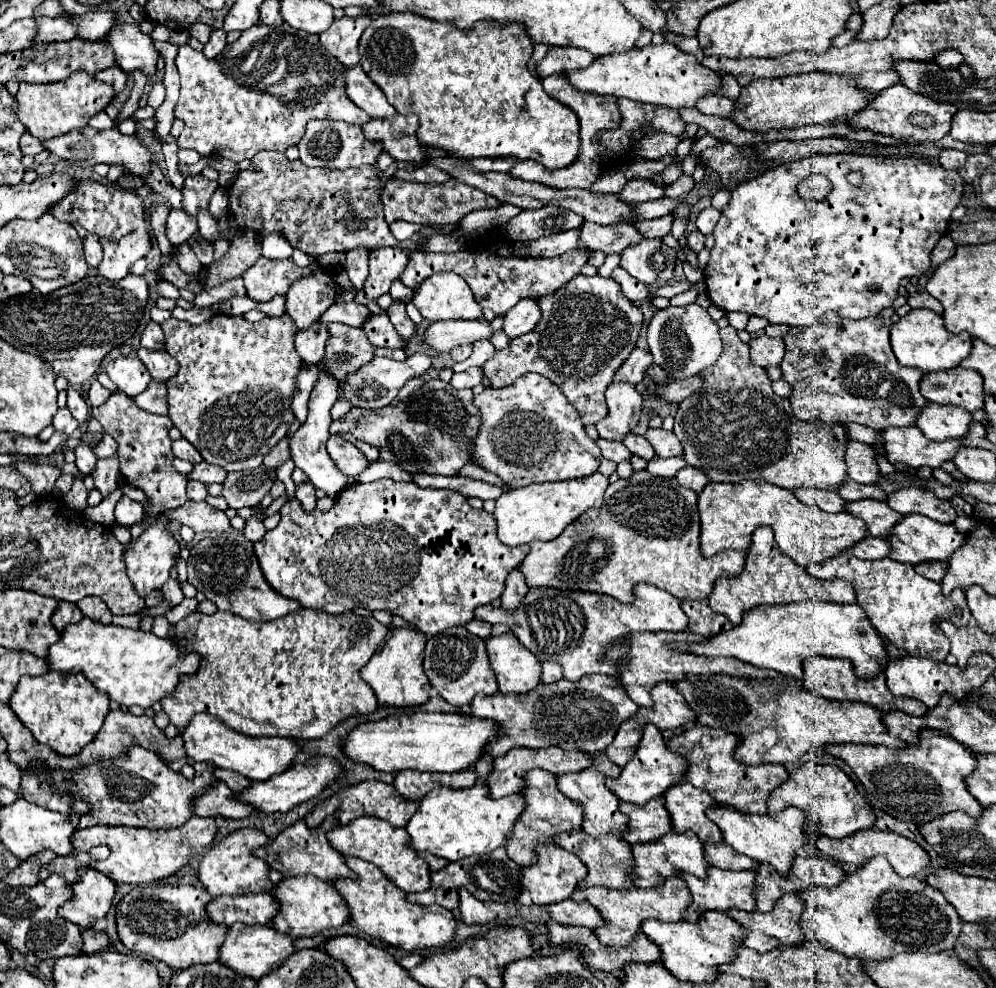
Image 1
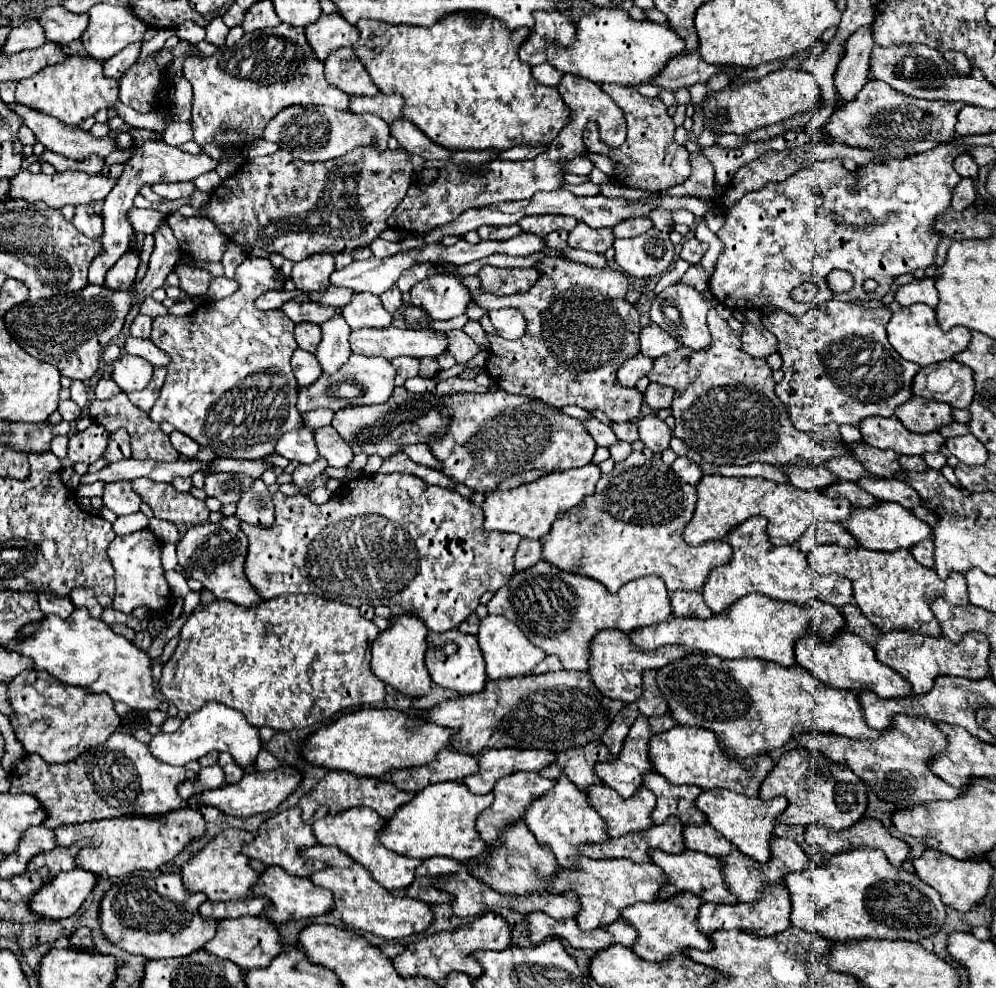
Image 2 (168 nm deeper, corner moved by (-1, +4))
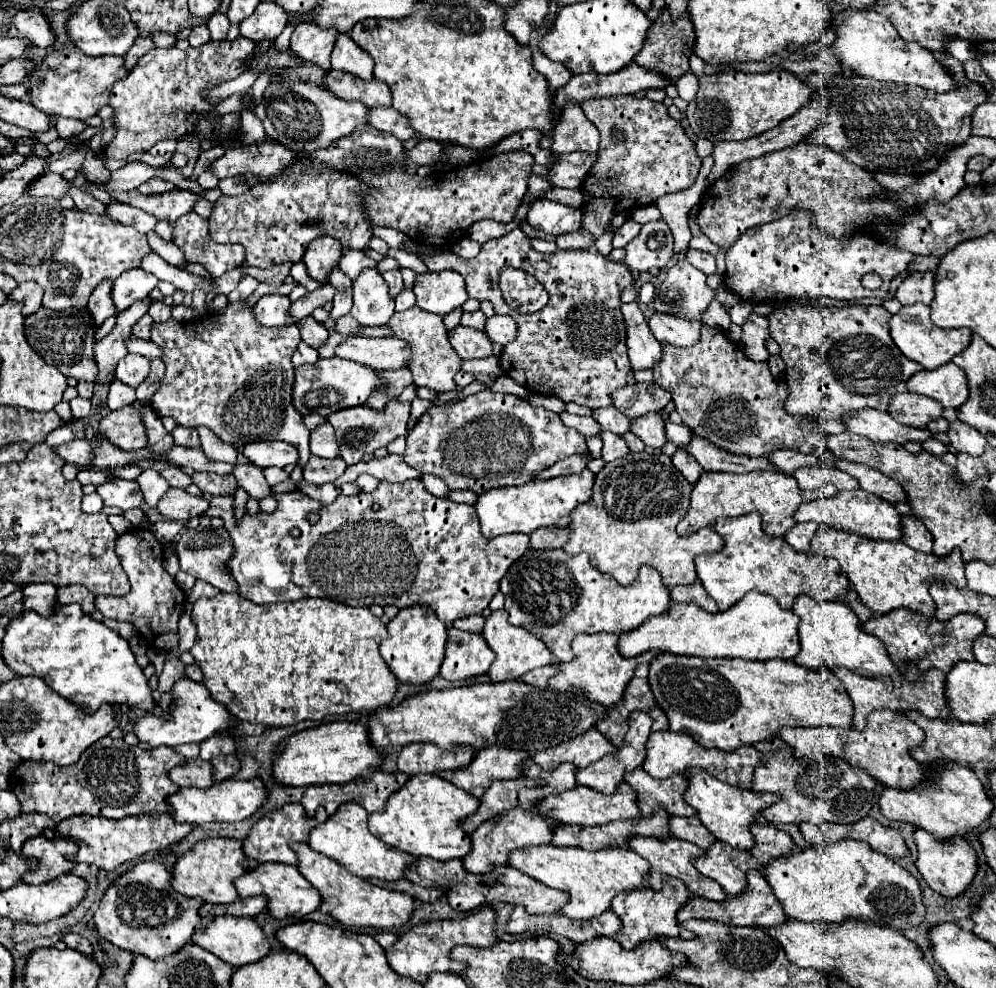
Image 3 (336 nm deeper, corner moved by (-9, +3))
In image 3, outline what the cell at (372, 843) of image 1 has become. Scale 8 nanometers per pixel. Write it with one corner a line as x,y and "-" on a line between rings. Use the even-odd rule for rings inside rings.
345,803
341,805
325,823
317,825
307,839
307,845
337,861
339,865
343,865
349,873
369,879
369,877
377,877
377,879
385,879
385,881
395,881
395,879
403,879
403,869
411,863
415,863
415,857
409,853
401,853
399,849
393,849
391,845
383,843
381,839
377,839
375,835
369,833
367,829
367,817
369,813
357,805
357,803

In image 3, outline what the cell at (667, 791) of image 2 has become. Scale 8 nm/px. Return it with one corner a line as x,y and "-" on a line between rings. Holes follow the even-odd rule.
641,767
625,773
625,783
633,785
637,793
637,807
643,817
649,817
655,807
665,809
669,815
691,817
697,811
685,803
683,793
687,783
685,775
671,775
667,779
653,779

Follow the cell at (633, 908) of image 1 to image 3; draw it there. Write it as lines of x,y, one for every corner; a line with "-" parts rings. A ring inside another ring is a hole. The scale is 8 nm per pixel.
537,845
511,851
509,865
545,883
547,887
555,887
569,893
569,901
561,909
561,913
569,919
599,917
601,913
605,913
605,909
611,909
611,901
617,893
645,887
645,877
649,873
649,863
631,849
623,847
603,847
597,851
585,851
581,847

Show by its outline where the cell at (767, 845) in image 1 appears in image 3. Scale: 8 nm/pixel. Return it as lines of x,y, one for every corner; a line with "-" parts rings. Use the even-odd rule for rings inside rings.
699,767
689,769
687,779
689,779
689,787
685,791
685,801
693,809
697,809
697,815
699,815
701,823
709,829
709,833
715,839
719,839
735,849
751,849
755,845
755,841
753,841
753,835
749,829
755,823
759,809
765,809
767,805
773,805
775,801
779,801
777,793
755,793
749,789
739,789
729,783
717,781
713,775
705,773

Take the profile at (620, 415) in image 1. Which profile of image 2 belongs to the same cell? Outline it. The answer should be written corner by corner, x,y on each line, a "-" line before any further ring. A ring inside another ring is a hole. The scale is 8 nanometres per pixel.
641,354
629,358
629,360
619,368
619,372
617,372
619,384
625,386
625,388
635,388
637,380
643,378
643,376
649,372
651,364
653,364
653,360
641,356

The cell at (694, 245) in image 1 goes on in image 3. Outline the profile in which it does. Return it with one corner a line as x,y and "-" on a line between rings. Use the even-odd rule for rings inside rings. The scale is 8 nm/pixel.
687,249
687,257
689,257
689,263
697,269
701,269
705,275
711,275
711,273
717,273
717,267
715,267
715,257
705,253
705,251
695,251
695,249

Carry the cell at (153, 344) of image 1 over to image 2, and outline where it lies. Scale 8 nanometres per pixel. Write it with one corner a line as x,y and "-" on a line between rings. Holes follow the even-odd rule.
139,314
135,318
133,326
131,326
131,336
135,336
135,338
149,338
151,330
153,330
153,320
149,316

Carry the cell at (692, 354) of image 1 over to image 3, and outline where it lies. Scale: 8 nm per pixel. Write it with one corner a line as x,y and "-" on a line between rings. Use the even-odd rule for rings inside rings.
677,261
669,267
665,281
655,293
655,309
679,317
699,317
715,299
713,289
705,285
707,275
689,261

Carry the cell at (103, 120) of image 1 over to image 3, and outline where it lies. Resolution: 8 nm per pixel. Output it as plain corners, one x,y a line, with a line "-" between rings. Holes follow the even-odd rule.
59,117
55,127
57,127
57,131
59,131
59,137
71,137
71,135
81,133
87,125
85,125
83,121
75,121
75,119
63,119
63,117

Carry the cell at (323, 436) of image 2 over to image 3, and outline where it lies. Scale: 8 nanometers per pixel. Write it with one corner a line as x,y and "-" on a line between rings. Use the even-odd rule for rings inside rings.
329,423
319,425
315,431
311,431
311,453
317,457
337,457
337,439
333,433
333,427

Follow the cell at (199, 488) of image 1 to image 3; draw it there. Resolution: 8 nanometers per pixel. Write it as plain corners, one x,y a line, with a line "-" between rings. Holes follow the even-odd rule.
167,467
167,469
163,469
159,475
161,475
163,479
167,479
167,483
169,483
171,487
179,487
179,489
185,489
187,485
193,483
191,477
185,475
179,467

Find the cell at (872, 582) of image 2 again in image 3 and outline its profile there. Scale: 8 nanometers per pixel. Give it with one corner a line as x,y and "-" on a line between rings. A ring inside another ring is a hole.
821,525
821,529
813,537
813,549
819,555
835,557
841,563
841,569
847,573
853,589
875,615
885,615
897,607
907,607
911,611
921,611
923,615
933,617
935,605
929,597
929,585
933,579
949,581
961,589
967,587
959,549
953,549
953,553
949,553
947,557
935,557
933,553
919,553
915,549
909,549
909,545
905,545
903,541
875,541
825,525

